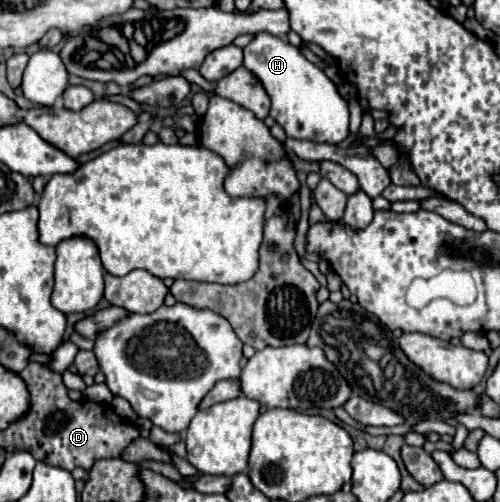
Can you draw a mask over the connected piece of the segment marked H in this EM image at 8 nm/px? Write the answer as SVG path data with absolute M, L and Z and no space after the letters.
M258 33L244 47L244 67L264 85L272 101L270 115L284 127L288 137L314 143L340 143L348 137L350 113L346 99L324 71L310 63L298 47L280 37Z

